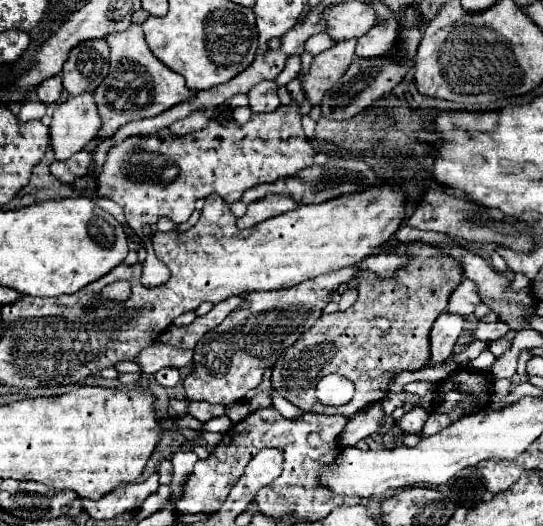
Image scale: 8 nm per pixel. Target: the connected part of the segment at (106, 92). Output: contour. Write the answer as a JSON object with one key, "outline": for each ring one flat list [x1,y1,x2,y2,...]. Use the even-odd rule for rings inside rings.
{"outline":[[131,24,131,28,125,32,109,34,107,44,111,46,111,68,103,84,93,92,95,104,99,104,99,116,103,118,103,130,99,130,97,140,115,136,121,126,133,120,157,116,179,102,189,102,195,96,179,74,167,70,167,66,163,66,151,54,139,24]]}

